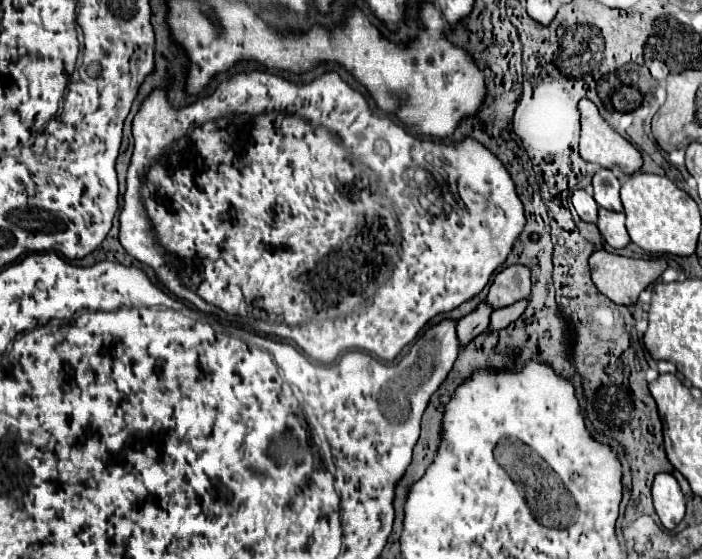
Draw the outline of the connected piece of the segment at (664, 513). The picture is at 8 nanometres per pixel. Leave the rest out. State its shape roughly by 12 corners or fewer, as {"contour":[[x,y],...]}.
{"contour":[[657,474],[653,504],[667,530],[685,516],[685,494],[673,474]]}

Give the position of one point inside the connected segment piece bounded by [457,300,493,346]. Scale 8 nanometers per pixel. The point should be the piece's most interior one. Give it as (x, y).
(475, 322)

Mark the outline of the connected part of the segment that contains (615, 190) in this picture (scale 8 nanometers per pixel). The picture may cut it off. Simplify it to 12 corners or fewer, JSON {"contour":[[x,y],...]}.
{"contour":[[599,168],[593,176],[595,202],[601,208],[623,212],[621,182]]}

